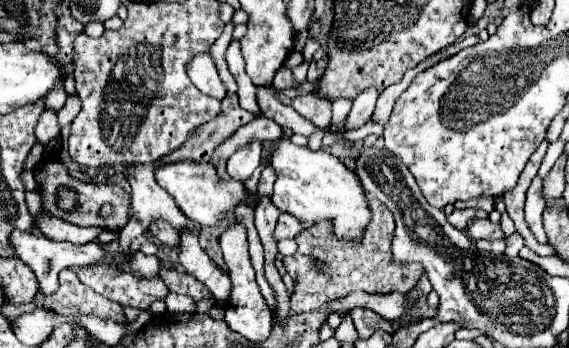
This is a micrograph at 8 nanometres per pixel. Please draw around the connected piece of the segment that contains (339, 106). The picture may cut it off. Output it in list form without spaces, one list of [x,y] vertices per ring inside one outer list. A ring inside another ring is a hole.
[[[338,98],[336,102],[332,104],[332,122],[334,122],[334,124],[342,122],[342,120],[348,116],[350,108],[352,108],[352,100]]]

